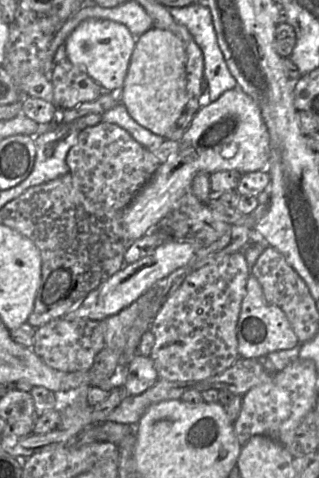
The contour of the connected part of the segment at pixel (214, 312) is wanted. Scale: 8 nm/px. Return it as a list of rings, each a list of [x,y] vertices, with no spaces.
[[[243,252],[227,254],[189,274],[179,288],[163,304],[150,330],[154,344],[150,358],[159,379],[168,381],[200,381],[218,375],[231,367],[239,358],[237,322],[246,284],[251,271]]]

